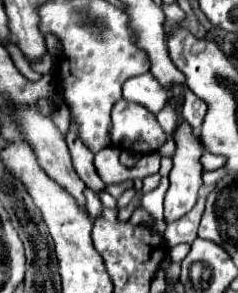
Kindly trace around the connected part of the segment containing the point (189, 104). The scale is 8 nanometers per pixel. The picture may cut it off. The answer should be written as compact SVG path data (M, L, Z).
M190 90L186 92L186 98L184 98L184 104L182 104L182 118L194 128L194 132L198 134L202 122L204 122L204 116L206 116L206 102L202 102L196 94L190 94Z

